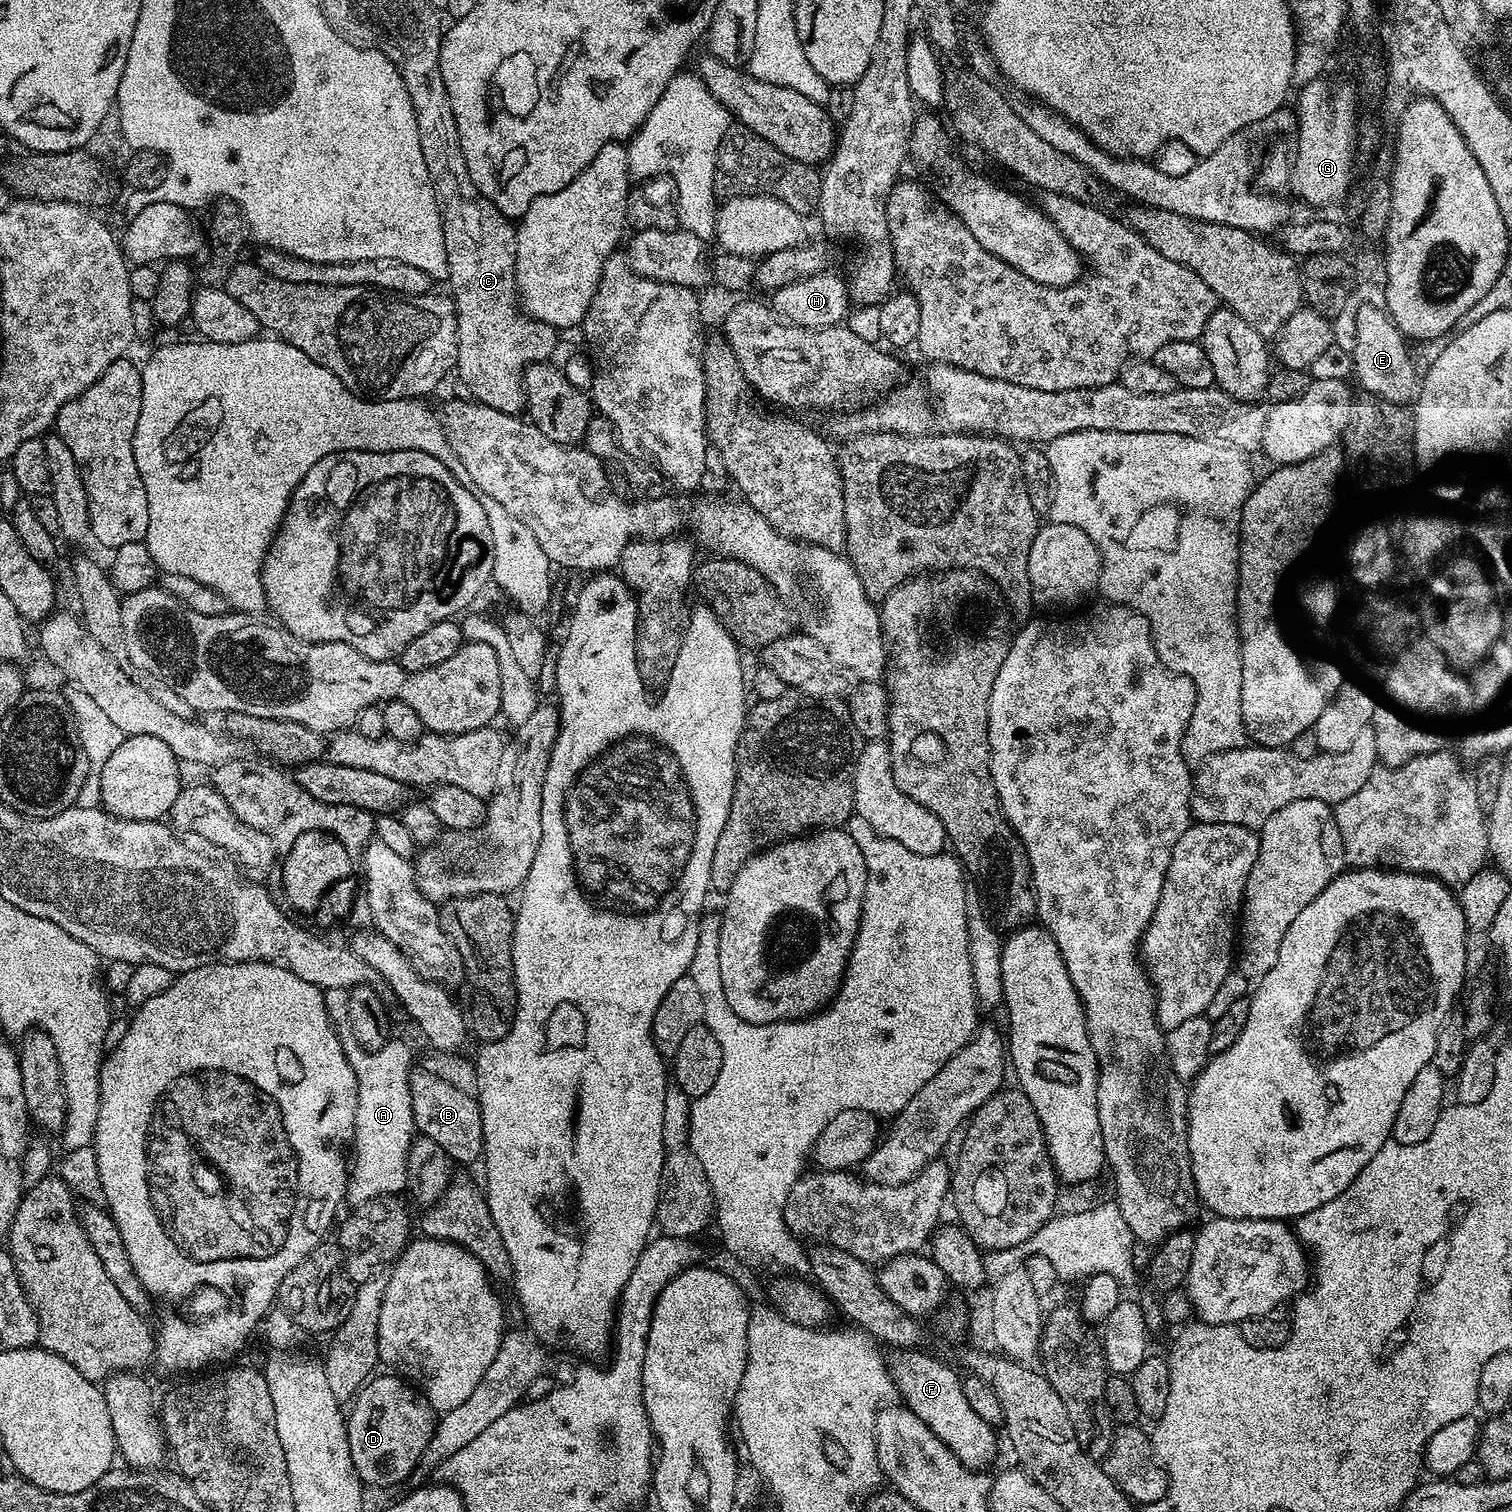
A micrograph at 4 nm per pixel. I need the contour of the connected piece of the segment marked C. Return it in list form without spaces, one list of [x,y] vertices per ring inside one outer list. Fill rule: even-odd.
[[[444,110],[446,116],[422,116],[414,118],[418,126],[418,142],[422,146],[422,158],[426,162],[428,177],[432,179],[432,189],[436,195],[436,203],[440,205],[440,214],[444,222],[444,262],[446,265],[446,283],[448,282],[452,301],[456,304],[457,333],[467,327],[482,330],[487,340],[460,340],[456,344],[456,368],[460,371],[460,380],[473,392],[479,403],[489,404],[494,410],[502,410],[520,414],[526,408],[526,389],[524,386],[524,370],[531,364],[542,364],[551,361],[556,352],[557,329],[550,325],[544,328],[544,344],[522,344],[522,334],[510,336],[510,342],[504,344],[504,328],[508,322],[486,312],[478,310],[508,310],[508,292],[518,294],[516,290],[516,224],[509,217],[503,216],[486,197],[480,195],[470,178],[470,170],[466,166],[466,158],[462,154],[462,142],[458,138],[458,122],[454,122],[454,112]]]

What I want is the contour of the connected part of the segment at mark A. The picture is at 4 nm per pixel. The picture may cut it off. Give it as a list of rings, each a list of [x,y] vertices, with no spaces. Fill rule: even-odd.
[[[350,1035],[343,1037],[344,1053],[346,1058],[350,1062],[350,1066],[354,1070],[354,1078],[356,1079],[356,1085],[358,1086],[358,1098],[356,1099],[356,1134],[354,1137],[354,1152],[356,1148],[356,1160],[354,1156],[354,1163],[350,1168],[350,1175],[348,1177],[348,1195],[346,1197],[349,1205],[355,1206],[358,1204],[365,1204],[370,1202],[374,1198],[382,1198],[383,1196],[395,1196],[403,1193],[408,1187],[408,1155],[410,1154],[410,1146],[414,1139],[414,1133],[416,1132],[416,1123],[414,1122],[414,1114],[412,1113],[412,1102],[410,1100],[410,1069],[412,1064],[412,1052],[403,1044],[402,1041],[396,1040],[397,1038],[389,1039],[386,1046],[382,1046],[378,1050],[371,1052],[366,1050],[362,1046],[358,1046],[354,1042],[354,1038]]]

